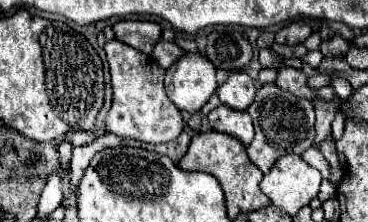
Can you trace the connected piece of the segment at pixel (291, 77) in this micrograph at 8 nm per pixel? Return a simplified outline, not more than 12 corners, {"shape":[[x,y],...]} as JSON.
{"shape":[[283,67],[275,81],[285,91],[313,101],[301,69]]}

